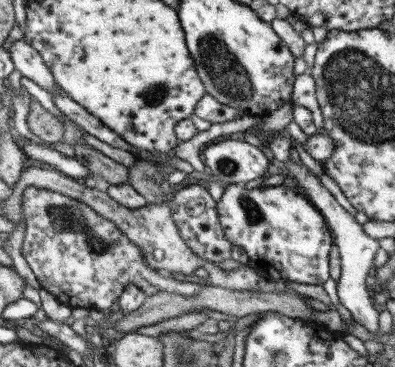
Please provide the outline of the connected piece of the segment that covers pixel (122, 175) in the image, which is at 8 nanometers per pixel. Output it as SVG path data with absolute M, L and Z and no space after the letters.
M82 138L72 145L72 149L74 159L104 185L129 184L127 167L93 149Z

